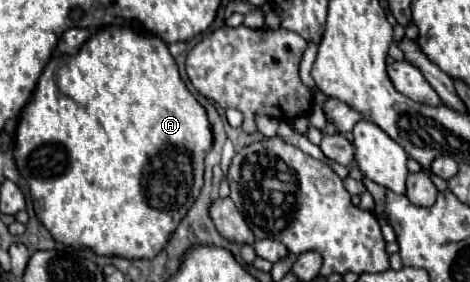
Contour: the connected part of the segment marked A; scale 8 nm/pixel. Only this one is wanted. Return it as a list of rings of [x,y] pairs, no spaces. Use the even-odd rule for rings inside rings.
[[[110,25],[94,33],[80,47],[76,55],[68,55],[64,59],[66,59],[64,63],[52,63],[52,59],[48,61],[36,83],[32,99],[22,109],[20,123],[16,129],[16,167],[30,187],[34,211],[40,223],[52,233],[52,237],[58,243],[70,247],[88,247],[98,255],[116,255],[126,259],[154,259],[168,243],[170,235],[176,231],[178,223],[184,219],[184,215],[188,213],[188,209],[192,207],[202,189],[204,157],[212,147],[212,129],[206,111],[186,89],[184,81],[180,79],[174,57],[170,55],[166,43],[156,35],[148,35],[124,25],[122,27]]]

